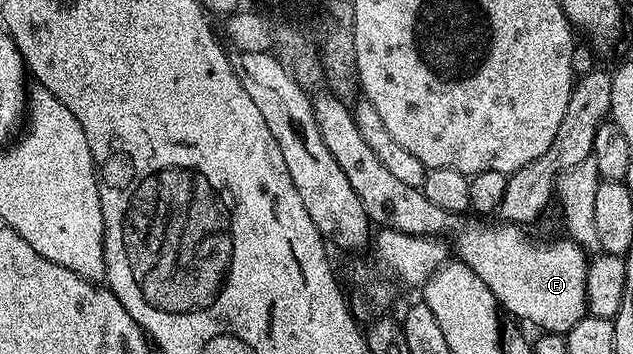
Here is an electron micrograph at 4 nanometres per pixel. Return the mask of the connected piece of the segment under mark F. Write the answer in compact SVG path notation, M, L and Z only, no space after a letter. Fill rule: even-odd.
M324 92L325 93L319 94L317 98L314 96L311 101L313 104L315 123L319 127L319 135L323 135L323 143L327 143L327 151L331 151L331 155L335 155L335 163L339 163L339 167L343 169L343 175L347 175L348 182L351 183L352 189L355 190L355 195L359 195L359 201L363 203L363 209L367 211L369 220L374 226L380 227L381 229L403 231L407 235L427 235L428 237L440 235L448 239L451 242L452 252L456 254L467 267L471 267L471 271L475 271L475 275L479 275L479 279L483 279L483 283L487 283L491 295L495 295L498 306L500 306L506 314L509 312L510 315L513 316L510 318L516 319L518 322L526 323L525 321L530 321L530 323L537 328L537 331L541 333L560 333L564 335L571 331L571 327L575 327L575 323L579 323L579 319L583 319L587 316L587 271L589 270L590 258L587 256L585 249L570 239L563 239L563 241L532 241L532 239L525 234L527 232L522 226L512 223L496 223L497 225L492 225L492 223L489 222L492 220L489 219L473 219L477 221L468 221L470 219L468 216L460 213L448 213L447 211L443 211L443 207L435 207L435 203L431 203L431 199L427 199L427 195L422 193L418 186L412 185L411 183L402 183L392 171L387 171L387 167L383 167L383 159L379 159L379 155L375 155L375 151L371 151L370 145L363 140L363 135L359 135L359 127L353 118L353 109L350 108L350 106L345 106L344 103L337 98L340 96L338 96L336 92Z

